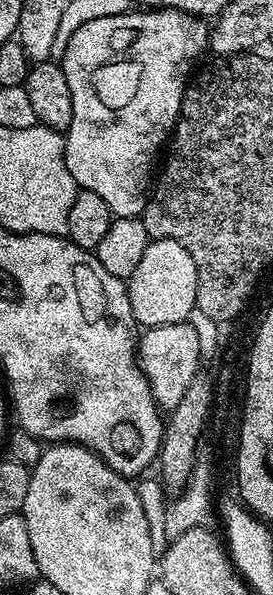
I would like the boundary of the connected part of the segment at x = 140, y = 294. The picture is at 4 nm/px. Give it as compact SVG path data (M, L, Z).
M170 238L152 239L147 252L143 252L143 257L139 259L135 272L127 279L127 289L131 300L131 312L135 316L138 327L148 328L184 322L190 317L189 313L194 313L197 304L195 260L191 260L191 252L187 252L187 248L183 248L183 244L179 244L175 240Z

